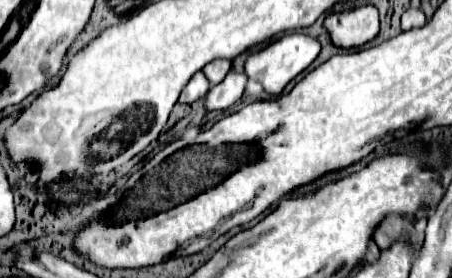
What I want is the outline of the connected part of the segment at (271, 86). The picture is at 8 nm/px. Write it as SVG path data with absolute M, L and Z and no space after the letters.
M291 33L291 35L277 39L275 43L267 45L265 49L249 55L249 59L245 63L245 73L249 77L257 79L269 95L279 95L291 79L295 79L301 71L305 71L315 61L319 51L321 51L321 45L317 39L301 35L301 33Z

